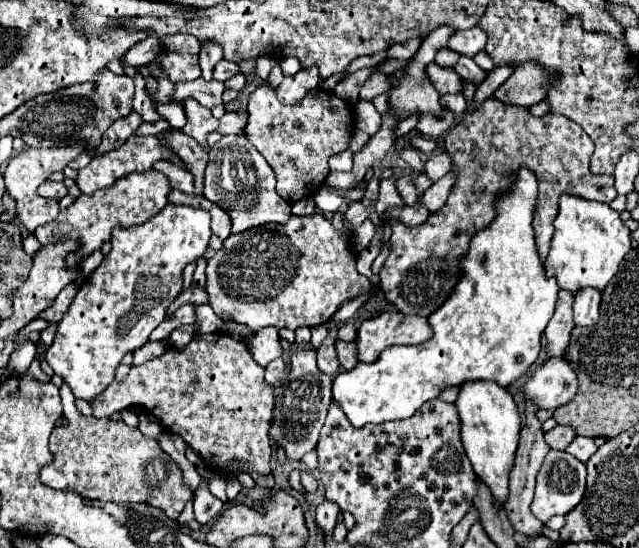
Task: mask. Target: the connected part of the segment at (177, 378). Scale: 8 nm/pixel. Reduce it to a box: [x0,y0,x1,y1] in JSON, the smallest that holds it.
[93,332,275,474]

